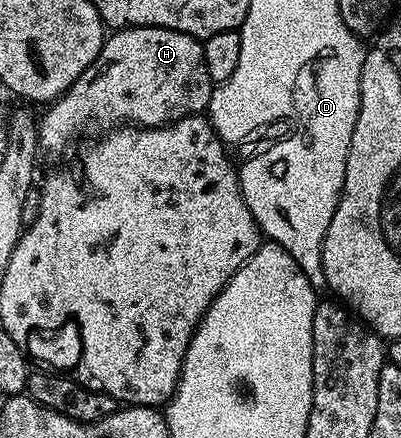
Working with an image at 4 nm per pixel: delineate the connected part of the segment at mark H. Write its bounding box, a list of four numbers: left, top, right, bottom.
[38,25,213,154]

